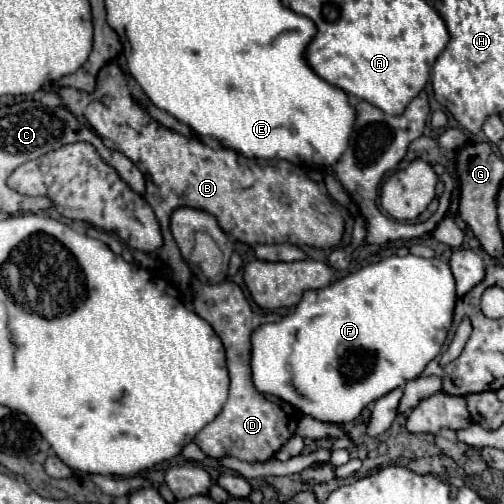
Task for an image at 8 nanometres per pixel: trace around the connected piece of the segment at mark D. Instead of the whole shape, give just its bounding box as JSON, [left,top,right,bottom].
[192,279,300,463]

